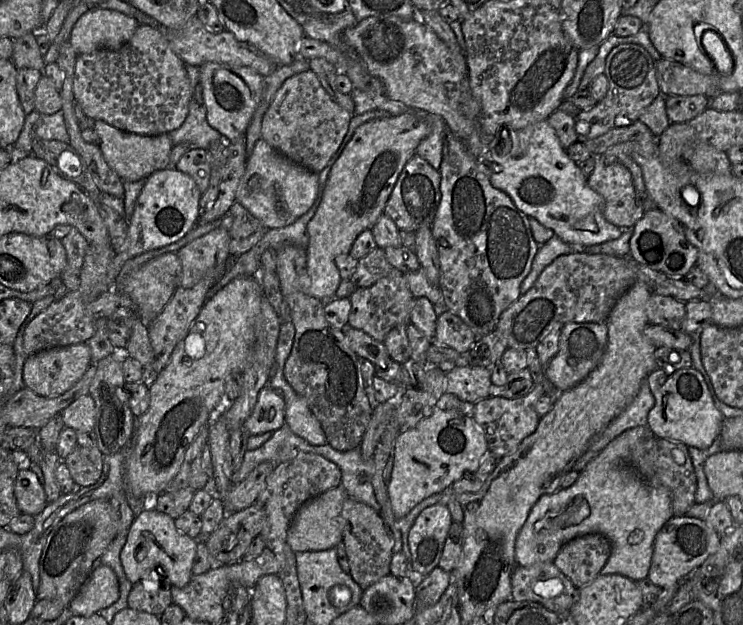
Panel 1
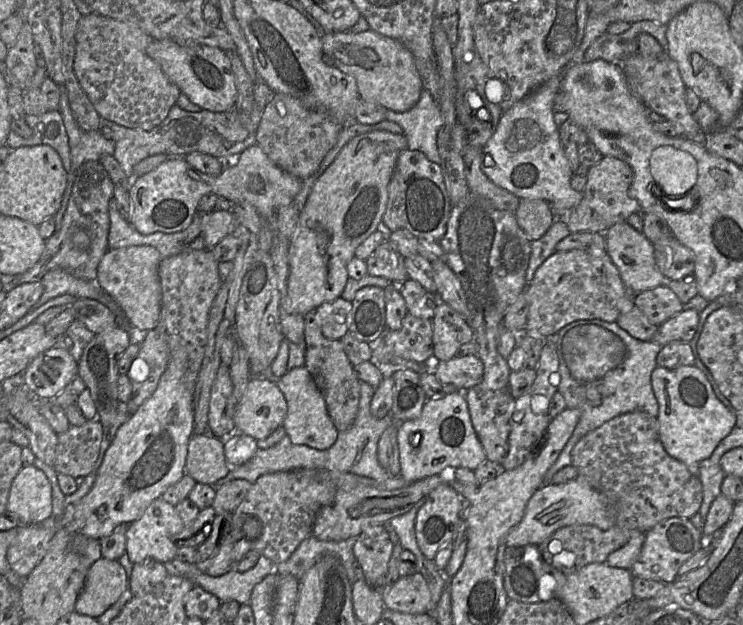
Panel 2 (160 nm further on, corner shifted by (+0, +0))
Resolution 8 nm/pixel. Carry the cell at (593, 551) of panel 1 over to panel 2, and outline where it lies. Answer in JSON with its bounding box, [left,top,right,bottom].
[544,411,703,576]

